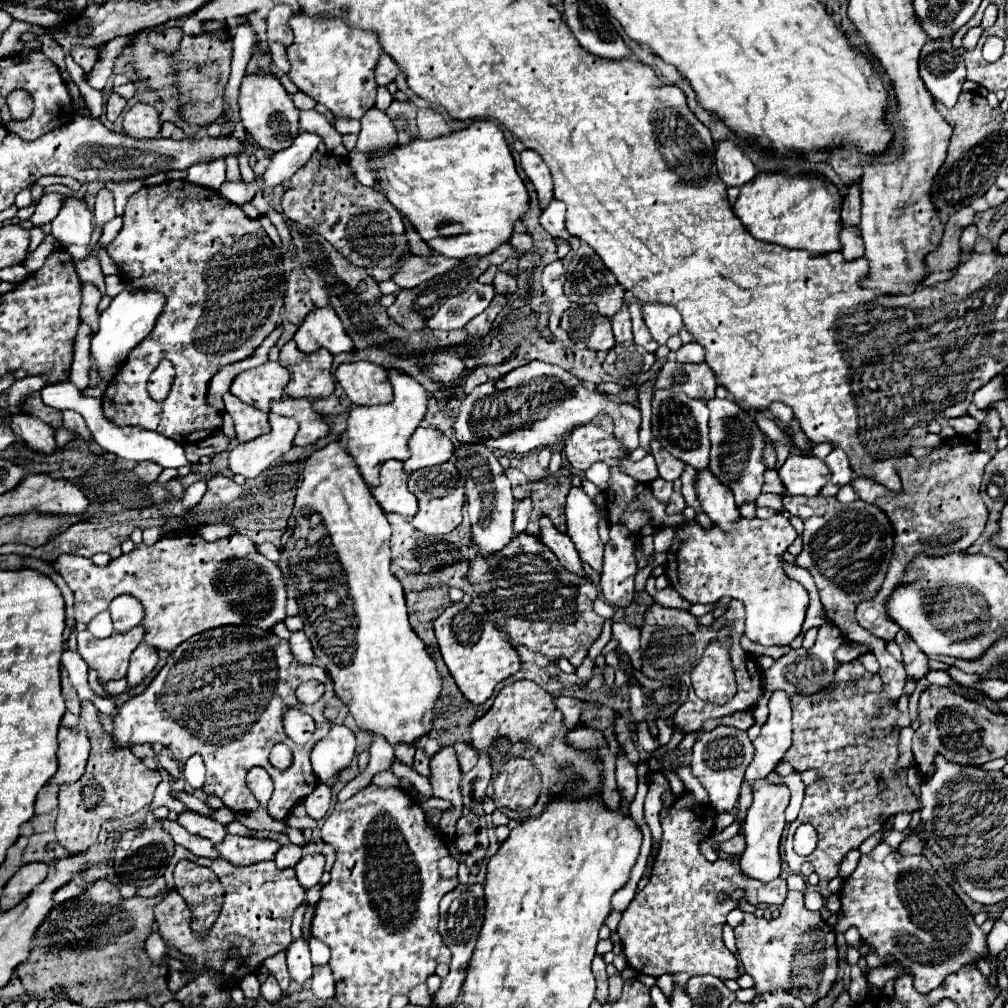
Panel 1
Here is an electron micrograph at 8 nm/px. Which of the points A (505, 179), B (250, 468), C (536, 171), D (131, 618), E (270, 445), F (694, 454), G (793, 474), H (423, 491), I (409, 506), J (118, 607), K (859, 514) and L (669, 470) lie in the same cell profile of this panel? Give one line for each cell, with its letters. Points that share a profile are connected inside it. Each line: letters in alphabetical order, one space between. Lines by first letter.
A
B E
C
D J
F
G
H
I
K
L

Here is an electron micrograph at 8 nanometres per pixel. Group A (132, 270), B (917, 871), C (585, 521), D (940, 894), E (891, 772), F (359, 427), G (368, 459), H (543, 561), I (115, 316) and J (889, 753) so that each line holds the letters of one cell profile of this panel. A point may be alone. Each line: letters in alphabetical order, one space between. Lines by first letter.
A
B D
C
E J
F G
H
I

